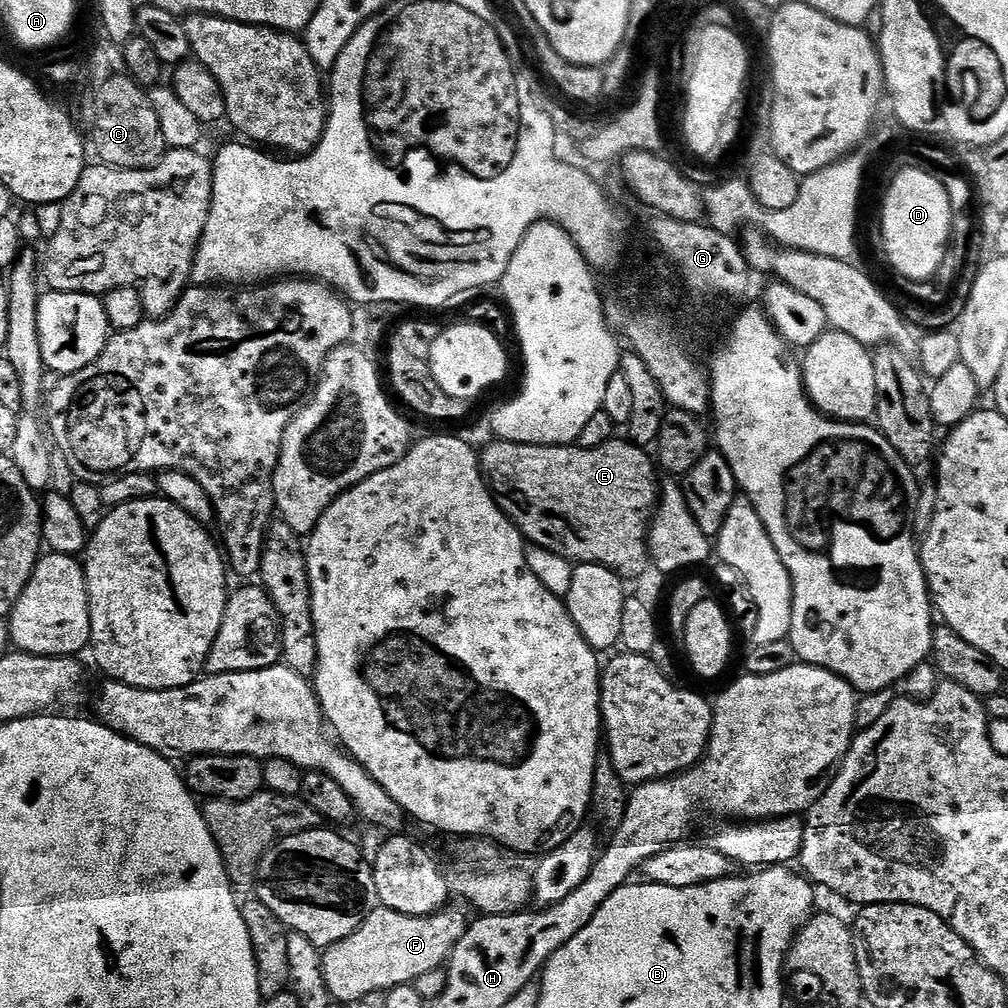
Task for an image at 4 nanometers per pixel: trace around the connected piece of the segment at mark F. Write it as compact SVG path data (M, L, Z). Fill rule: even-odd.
M383 906L373 908L354 934L323 949L326 986L330 986L333 1001L354 1006L366 994L411 985L419 976L434 971L439 964L441 967L470 923L469 917L452 907L445 906L430 916L407 916Z

